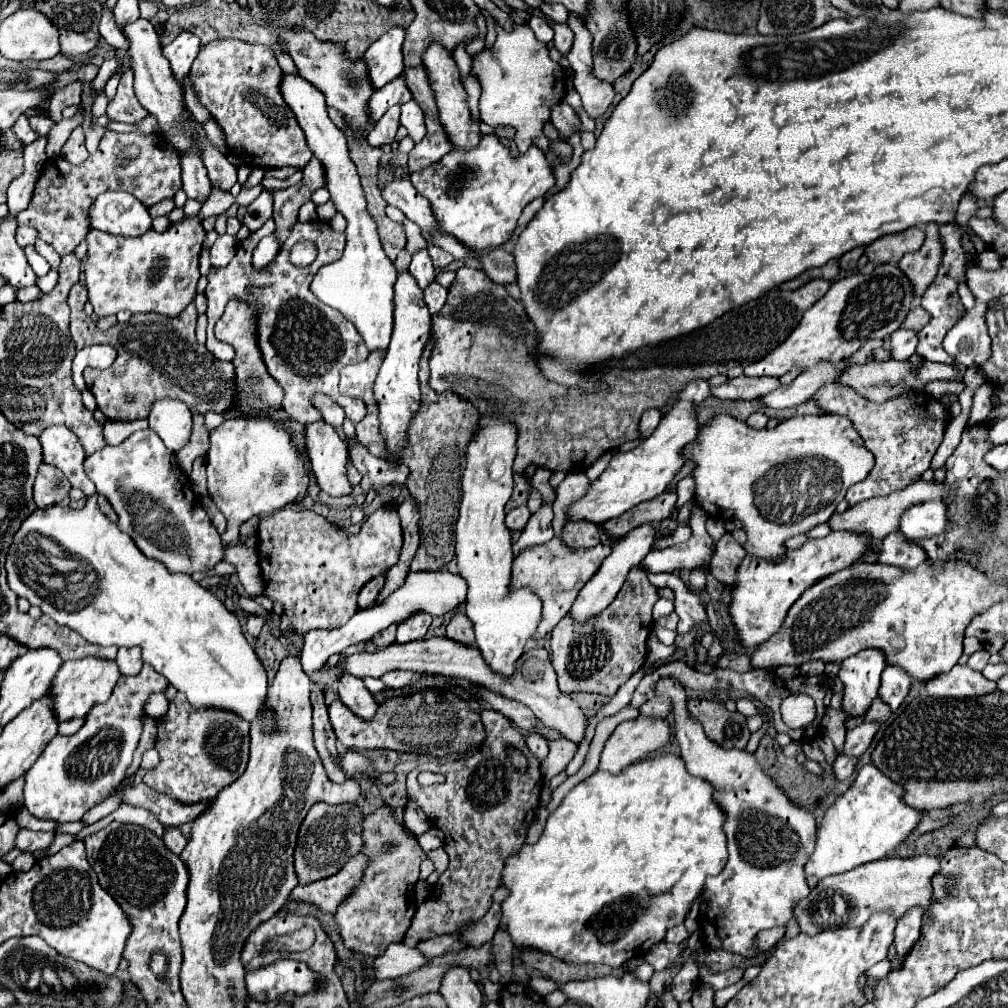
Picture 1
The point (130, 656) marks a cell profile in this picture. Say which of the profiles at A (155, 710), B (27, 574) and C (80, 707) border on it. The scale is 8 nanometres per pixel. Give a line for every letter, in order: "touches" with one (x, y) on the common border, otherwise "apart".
A: apart
B: touches (135, 645)
C: touches (118, 666)

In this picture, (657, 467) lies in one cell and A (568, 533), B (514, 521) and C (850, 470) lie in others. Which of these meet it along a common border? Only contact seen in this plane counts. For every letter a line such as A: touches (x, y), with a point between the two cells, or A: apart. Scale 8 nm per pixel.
A: touches (583, 520)
B: apart
C: touches (690, 443)

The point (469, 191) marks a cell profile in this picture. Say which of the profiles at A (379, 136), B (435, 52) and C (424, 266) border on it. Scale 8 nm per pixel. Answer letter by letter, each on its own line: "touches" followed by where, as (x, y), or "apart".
A: apart
B: touches (468, 147)
C: apart

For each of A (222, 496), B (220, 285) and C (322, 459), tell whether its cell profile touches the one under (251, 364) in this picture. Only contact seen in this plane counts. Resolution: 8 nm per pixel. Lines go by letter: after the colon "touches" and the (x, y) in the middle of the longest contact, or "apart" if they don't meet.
A: touches (254, 416)
B: touches (258, 341)
C: apart

